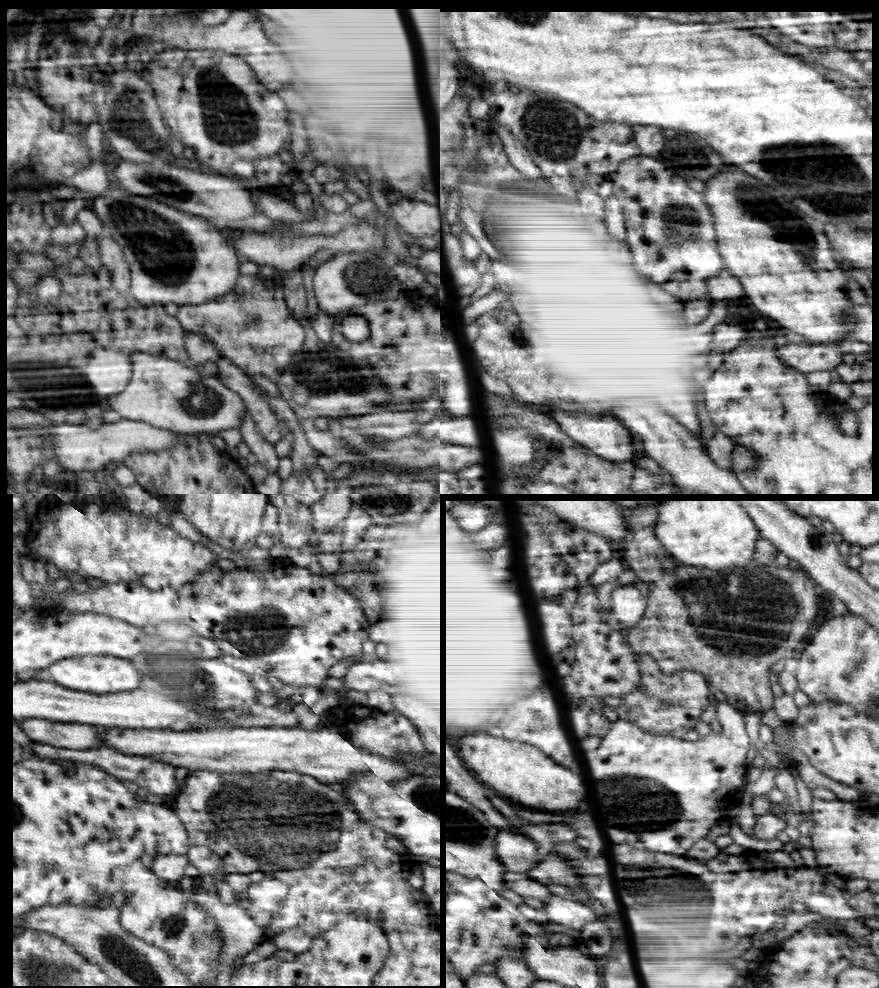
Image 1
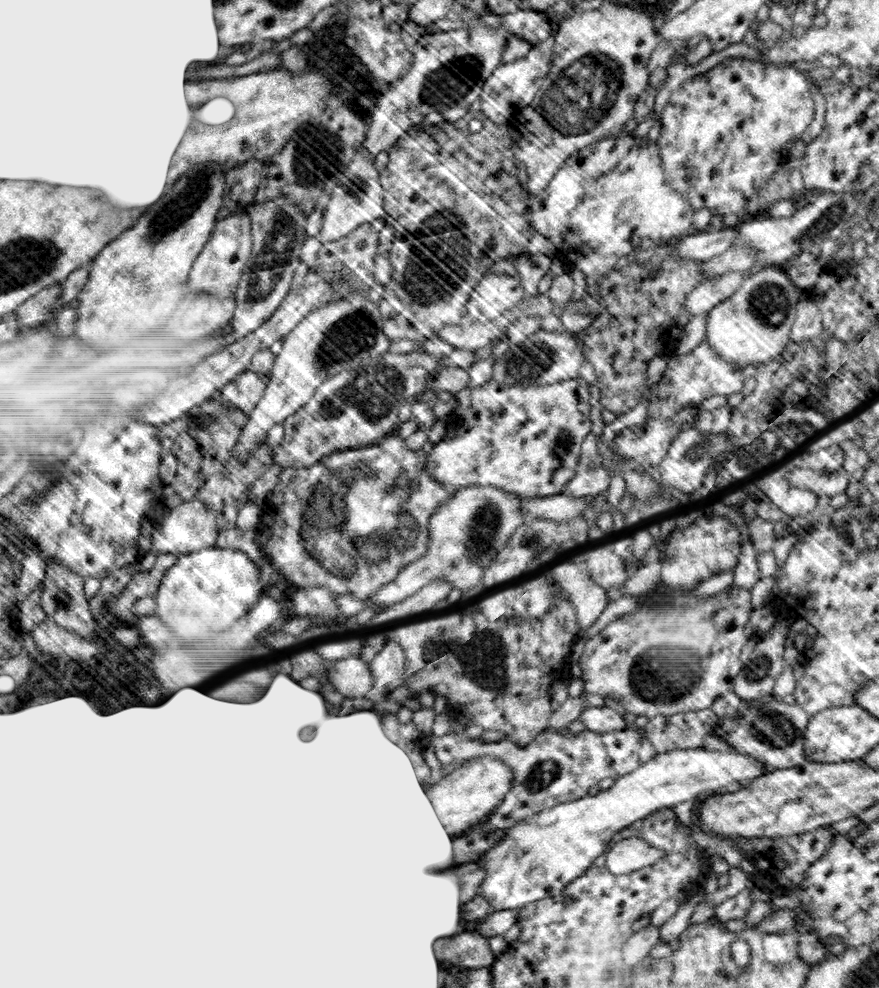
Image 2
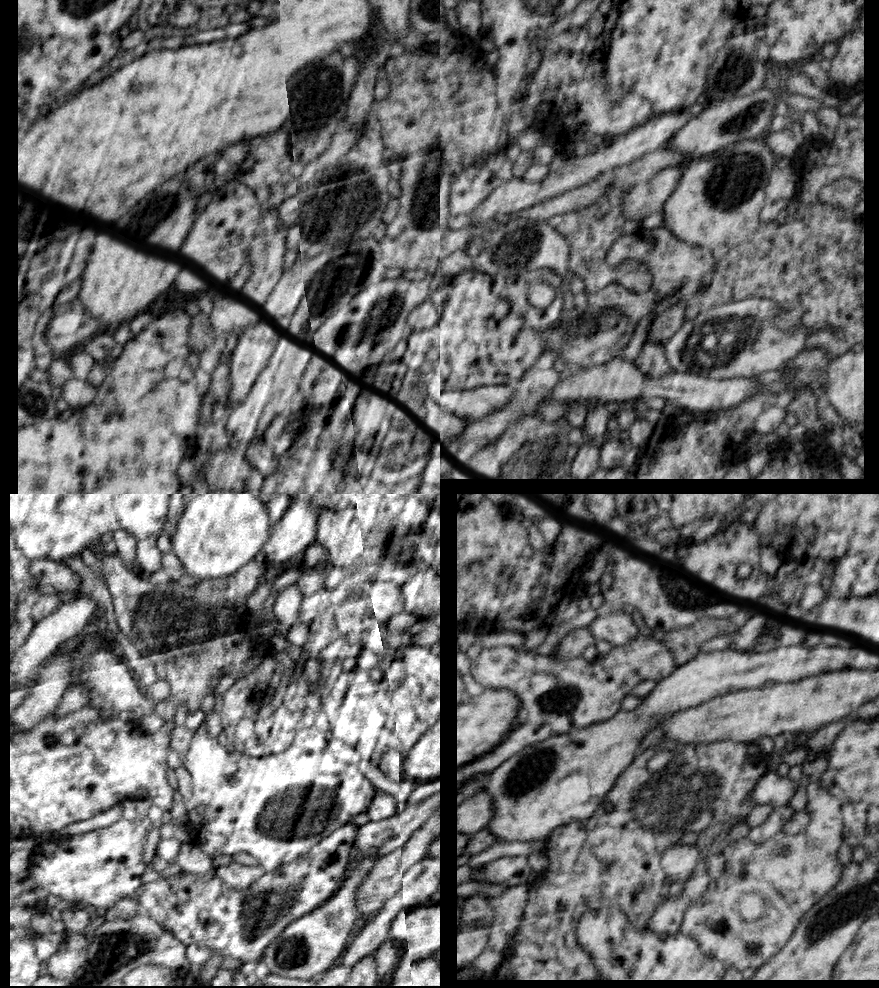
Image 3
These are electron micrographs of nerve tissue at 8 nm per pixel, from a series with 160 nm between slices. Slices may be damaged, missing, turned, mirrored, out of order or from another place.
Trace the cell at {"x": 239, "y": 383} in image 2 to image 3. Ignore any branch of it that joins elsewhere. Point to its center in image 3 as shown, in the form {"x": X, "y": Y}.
{"x": 253, "y": 351}

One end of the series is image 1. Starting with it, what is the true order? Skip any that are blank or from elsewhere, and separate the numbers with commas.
1, 3, 2

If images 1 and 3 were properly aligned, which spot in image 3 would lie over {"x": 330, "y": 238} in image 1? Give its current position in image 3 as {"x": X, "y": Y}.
{"x": 553, "y": 198}

